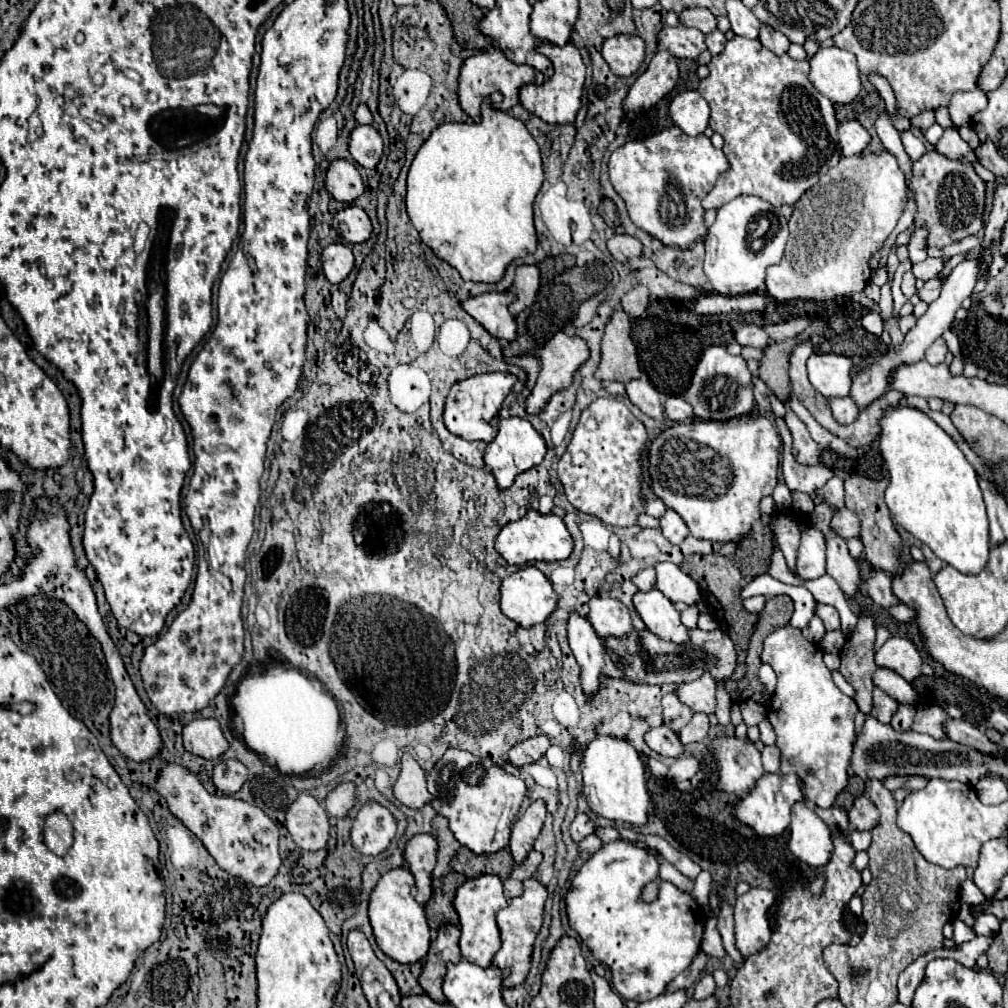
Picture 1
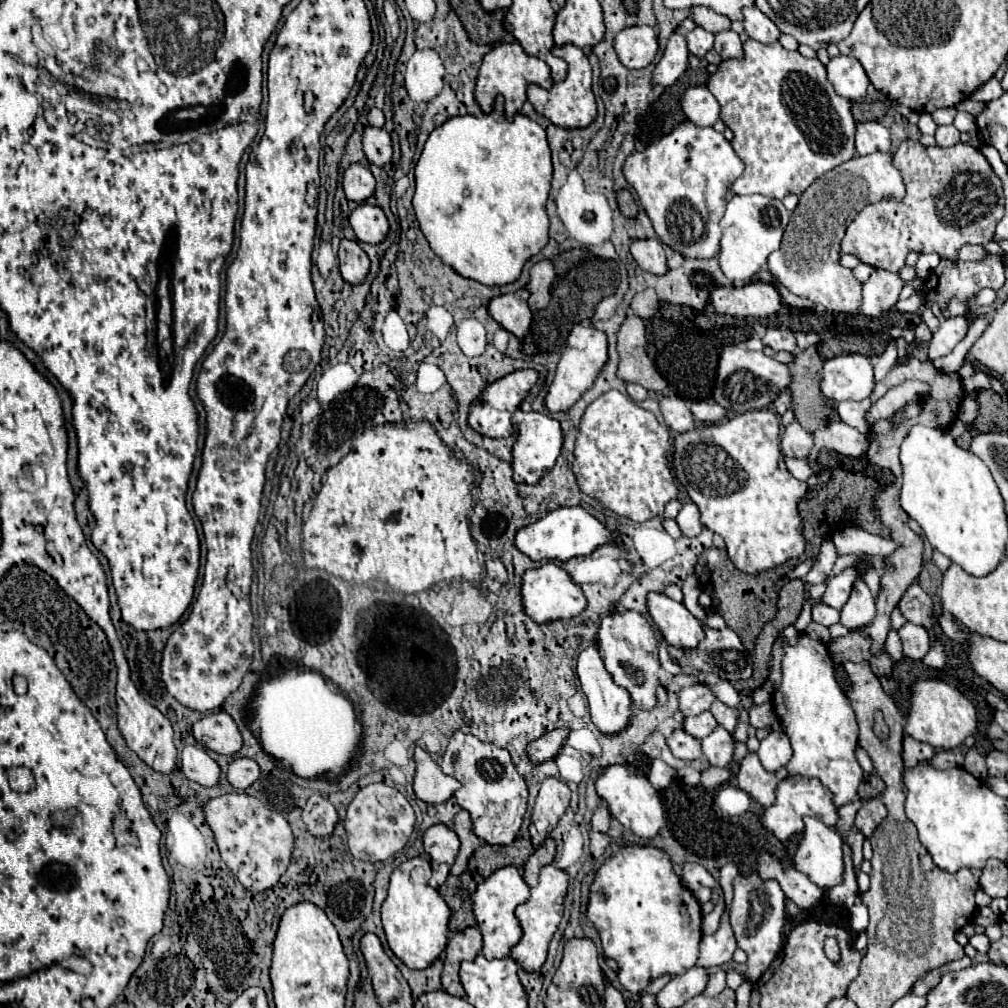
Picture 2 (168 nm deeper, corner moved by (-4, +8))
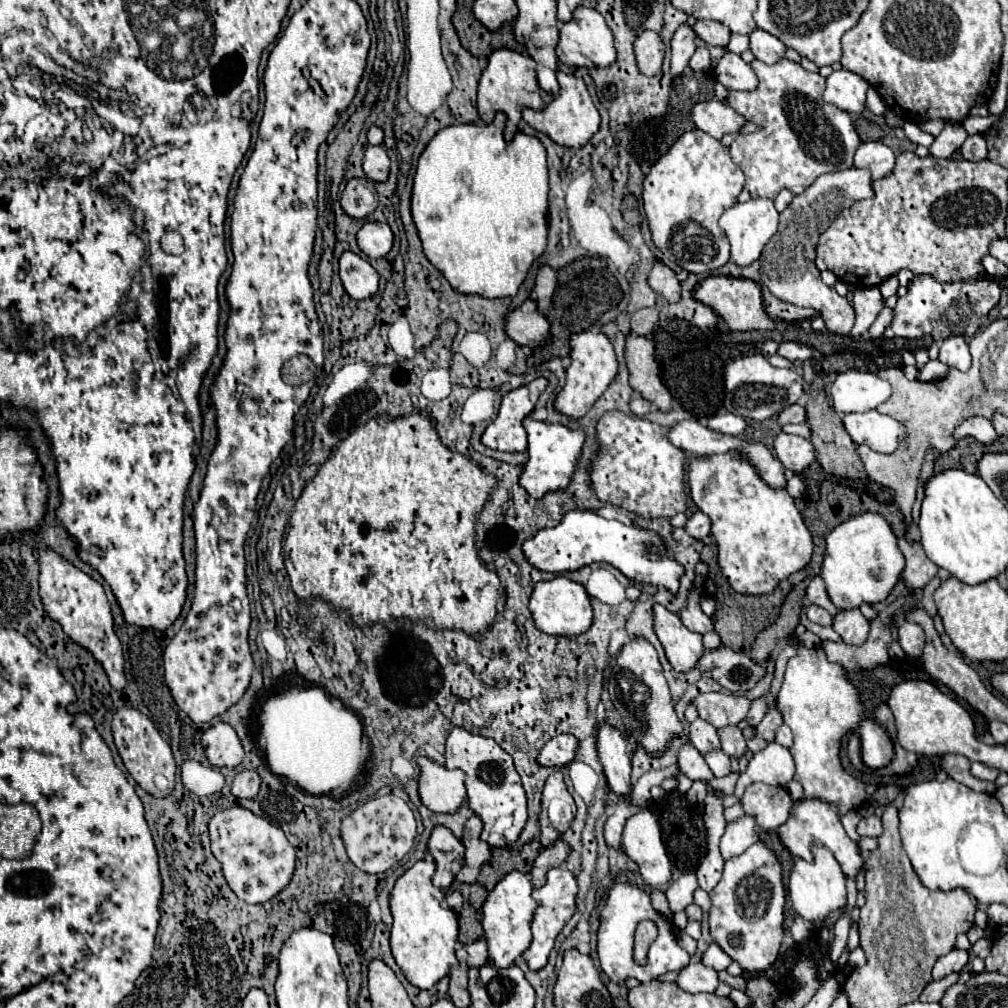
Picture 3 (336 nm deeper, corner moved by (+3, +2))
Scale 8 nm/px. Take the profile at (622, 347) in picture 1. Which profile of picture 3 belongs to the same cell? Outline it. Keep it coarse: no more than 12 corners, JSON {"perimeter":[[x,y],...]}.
{"perimeter":[[630,333],[630,385],[660,411],[672,395],[654,359],[654,341]]}

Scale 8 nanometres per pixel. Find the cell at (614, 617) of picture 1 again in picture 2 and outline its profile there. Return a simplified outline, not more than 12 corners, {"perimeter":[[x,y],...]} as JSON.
{"perimeter":[[633,609],[601,615],[605,669],[641,709],[655,705],[659,651]]}

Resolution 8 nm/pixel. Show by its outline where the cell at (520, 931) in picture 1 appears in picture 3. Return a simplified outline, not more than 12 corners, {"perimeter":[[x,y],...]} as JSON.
{"perimeter":[[550,869],[534,889],[534,939],[522,955],[546,965],[558,933],[576,913],[576,877]]}

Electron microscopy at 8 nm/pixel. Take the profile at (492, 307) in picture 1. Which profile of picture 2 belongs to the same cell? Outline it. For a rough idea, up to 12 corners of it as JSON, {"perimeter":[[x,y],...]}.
{"perimeter":[[527,289],[489,301],[489,315],[523,339],[533,313]]}

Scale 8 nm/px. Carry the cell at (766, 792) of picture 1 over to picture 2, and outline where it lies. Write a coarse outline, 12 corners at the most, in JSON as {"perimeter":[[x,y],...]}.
{"perimeter":[[819,779],[779,781],[761,823],[781,841],[801,833],[805,815],[831,827],[831,793]]}

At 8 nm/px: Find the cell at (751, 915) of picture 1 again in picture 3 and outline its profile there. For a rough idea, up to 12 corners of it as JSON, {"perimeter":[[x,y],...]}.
{"perimeter":[[758,841],[710,891],[712,941],[760,973],[784,933],[782,865]]}

